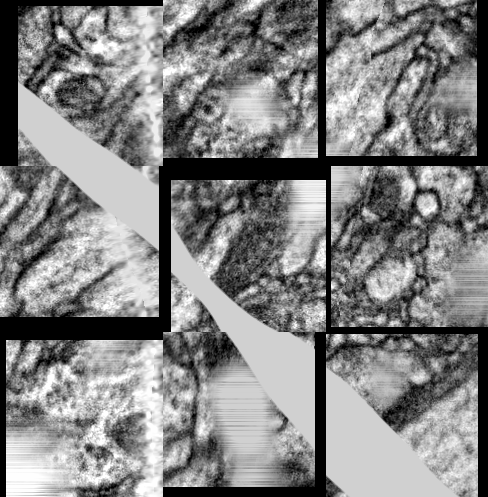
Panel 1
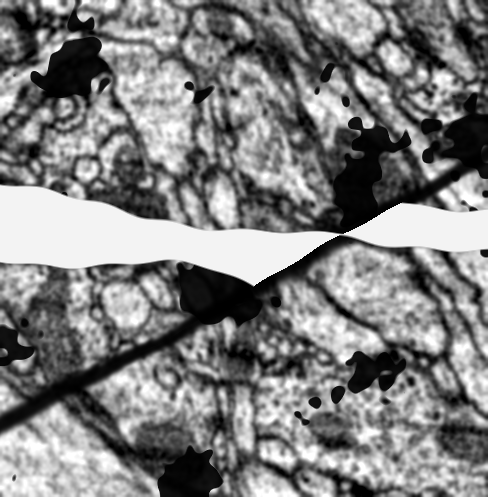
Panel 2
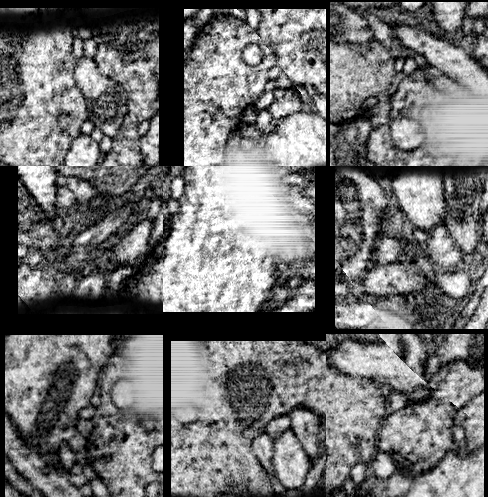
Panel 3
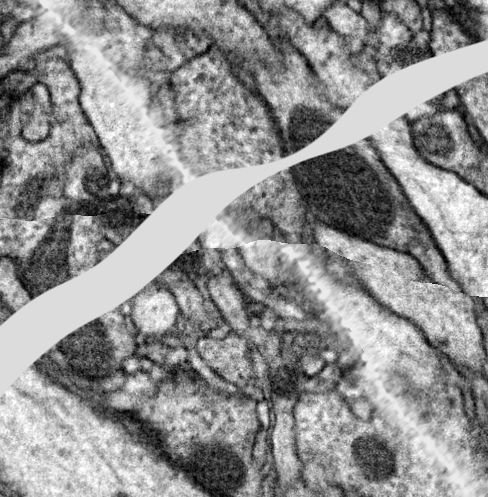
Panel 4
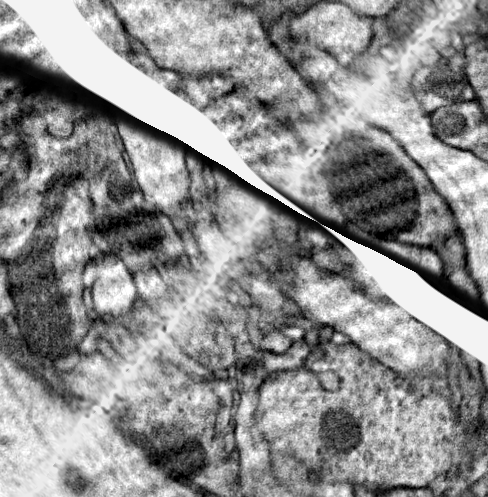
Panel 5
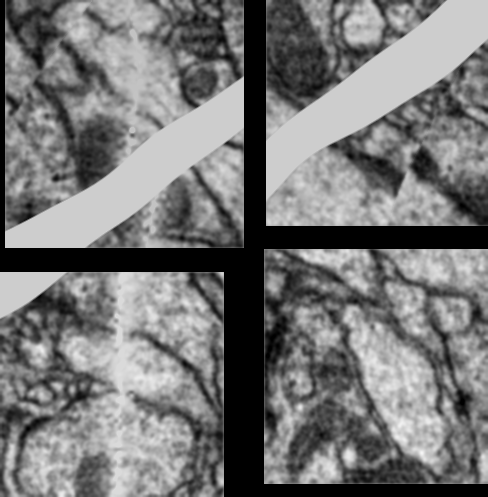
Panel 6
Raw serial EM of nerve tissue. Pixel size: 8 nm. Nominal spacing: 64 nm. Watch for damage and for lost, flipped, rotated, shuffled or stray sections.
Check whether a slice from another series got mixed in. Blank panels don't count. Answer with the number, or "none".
3

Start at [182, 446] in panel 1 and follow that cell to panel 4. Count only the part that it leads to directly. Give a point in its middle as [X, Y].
[319, 478]

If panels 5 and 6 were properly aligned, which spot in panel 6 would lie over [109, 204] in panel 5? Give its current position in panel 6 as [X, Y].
[359, 460]

